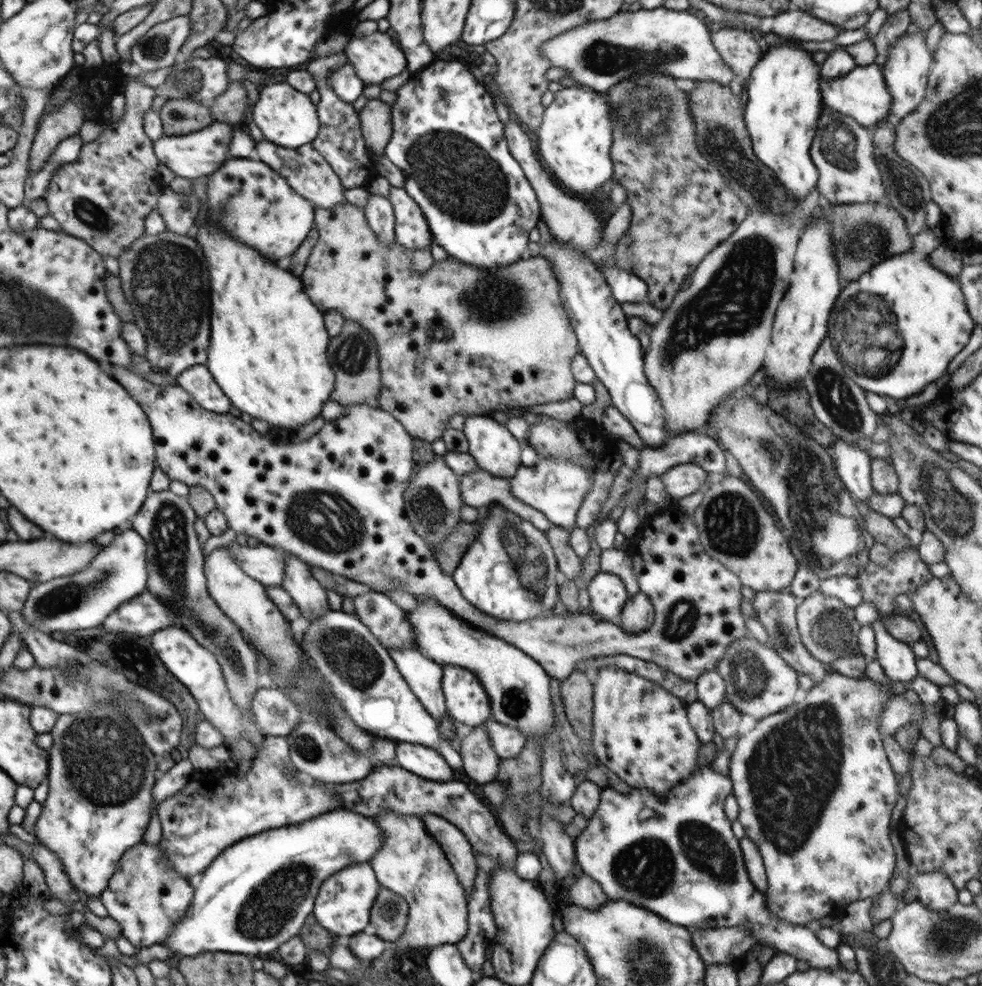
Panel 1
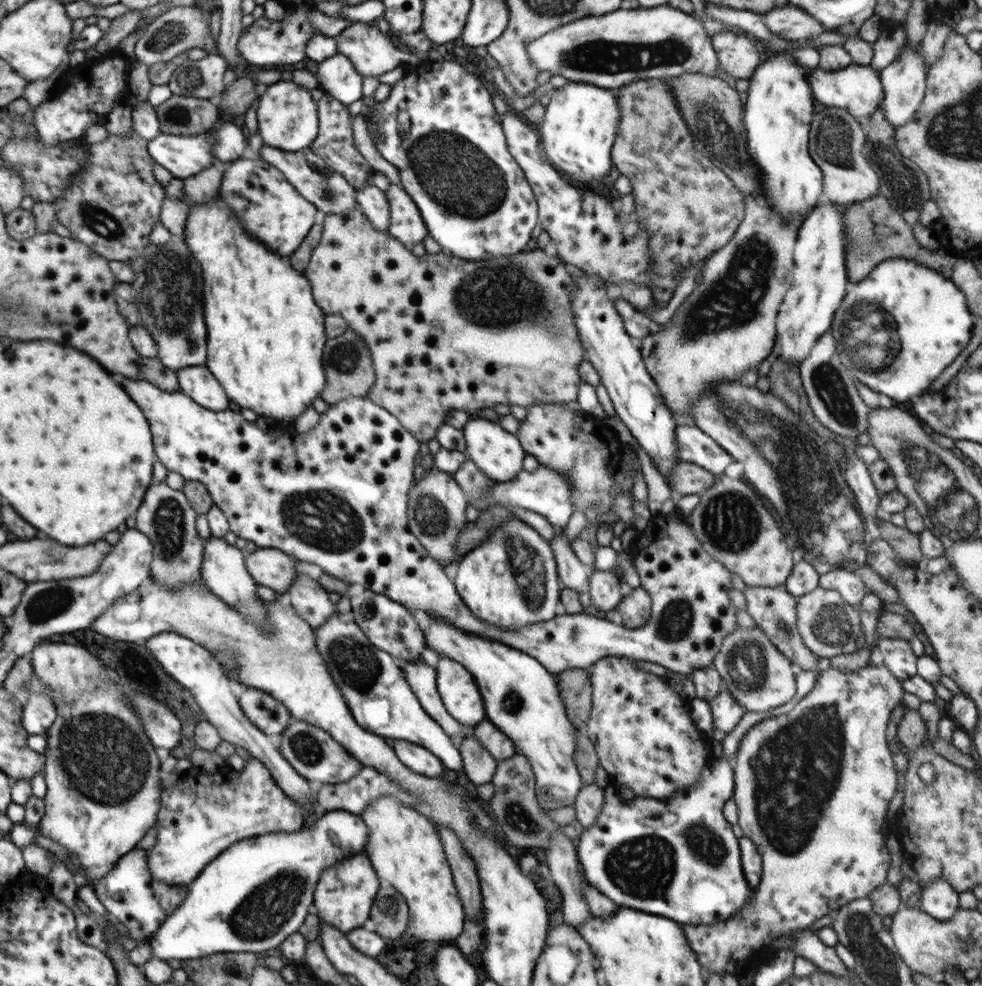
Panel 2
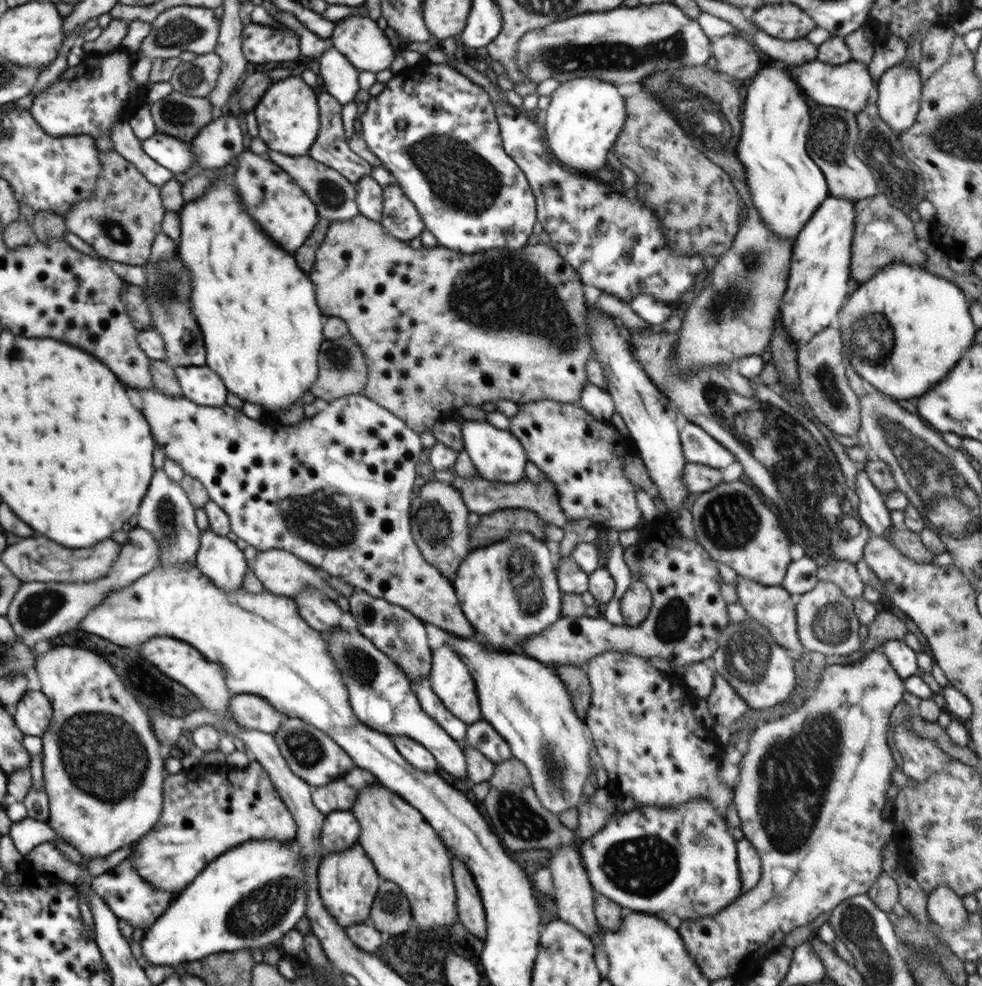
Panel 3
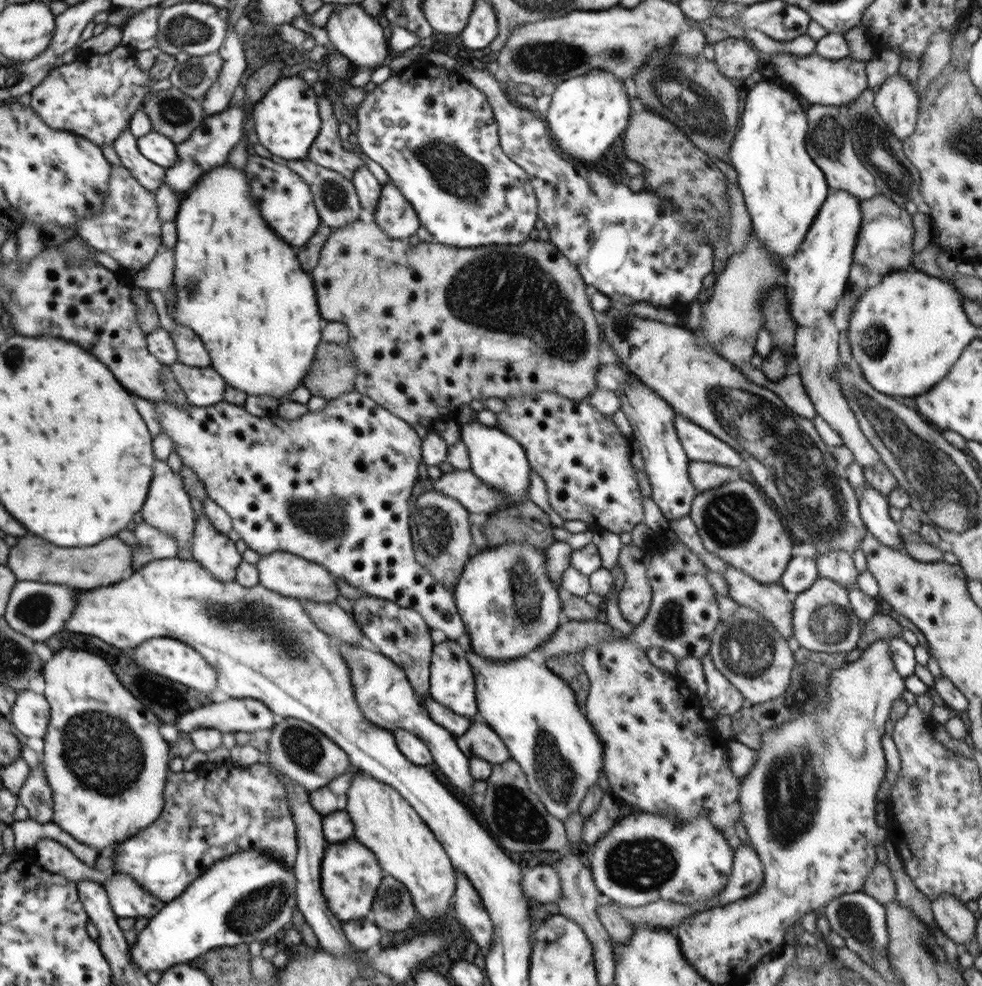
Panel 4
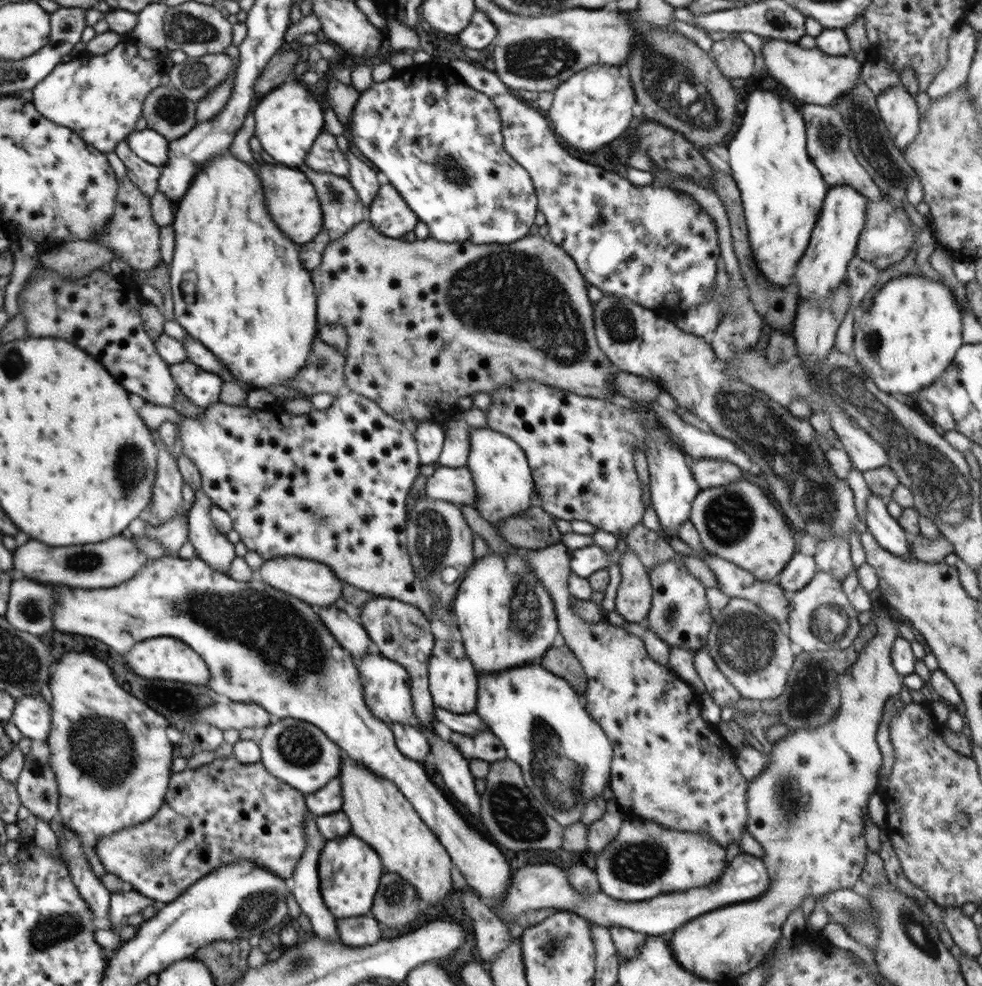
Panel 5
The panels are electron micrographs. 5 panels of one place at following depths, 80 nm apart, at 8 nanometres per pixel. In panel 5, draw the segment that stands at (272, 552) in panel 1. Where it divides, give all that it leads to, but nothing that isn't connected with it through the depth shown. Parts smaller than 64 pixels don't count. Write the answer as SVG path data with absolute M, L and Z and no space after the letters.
M278 557L265 560L257 575L266 584L283 590L294 598L299 598L314 608L334 605L342 596L343 582L322 562L306 560L298 557Z

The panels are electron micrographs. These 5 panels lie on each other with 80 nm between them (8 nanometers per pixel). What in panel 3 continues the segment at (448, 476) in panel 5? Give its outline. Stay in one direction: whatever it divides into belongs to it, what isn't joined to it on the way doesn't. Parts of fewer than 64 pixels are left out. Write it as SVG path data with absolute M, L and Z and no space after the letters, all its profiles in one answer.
M541 473L538 484L530 481L528 477L524 477L517 484L506 484L487 481L480 476L475 476L475 478L462 478L458 476L450 484L454 485L455 489L461 492L469 512L485 515L506 507L527 508L539 514L539 517L548 522L548 524L565 527L568 521L566 513L559 505L559 492L555 491L555 484L543 473Z

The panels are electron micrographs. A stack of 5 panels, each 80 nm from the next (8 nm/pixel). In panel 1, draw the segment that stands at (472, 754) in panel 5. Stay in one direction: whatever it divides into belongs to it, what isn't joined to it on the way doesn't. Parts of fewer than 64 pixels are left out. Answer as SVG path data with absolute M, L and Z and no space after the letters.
M492 719L484 725L486 725L494 750L497 750L501 759L517 757L526 746L527 736L519 728L506 726Z

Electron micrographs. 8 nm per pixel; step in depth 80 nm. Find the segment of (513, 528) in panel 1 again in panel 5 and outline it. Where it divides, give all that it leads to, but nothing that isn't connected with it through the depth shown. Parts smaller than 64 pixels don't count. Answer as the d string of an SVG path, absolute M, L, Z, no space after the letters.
M489 552L486 556L475 559L458 586L452 607L456 614L458 639L478 673L497 673L532 663L532 659L544 656L550 647L559 642L559 624L554 601L547 588L534 576L529 562L516 554L502 556Z

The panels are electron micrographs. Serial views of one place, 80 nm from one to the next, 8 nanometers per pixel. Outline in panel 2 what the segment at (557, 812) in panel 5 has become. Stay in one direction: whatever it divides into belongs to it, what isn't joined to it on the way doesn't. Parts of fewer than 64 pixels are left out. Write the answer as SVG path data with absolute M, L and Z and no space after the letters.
M430 615L428 620L430 620L430 626L427 630L423 630L425 645L439 656L447 656L462 663L462 666L473 674L480 694L484 698L487 719L515 742L518 753L529 758L536 779L535 792L540 806L547 811L567 806L573 807L578 792L583 786L578 768L573 761L578 729L568 718L556 676L550 674L535 658L521 650L506 646L500 641L463 631L440 617Z

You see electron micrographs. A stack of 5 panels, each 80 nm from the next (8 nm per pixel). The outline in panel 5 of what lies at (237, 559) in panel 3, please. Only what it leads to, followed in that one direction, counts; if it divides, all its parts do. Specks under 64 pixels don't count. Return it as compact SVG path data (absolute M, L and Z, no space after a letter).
M204 489L194 492L195 501L187 511L188 540L193 544L198 558L207 562L214 570L226 573L237 557L234 543L214 526L210 514L213 502Z

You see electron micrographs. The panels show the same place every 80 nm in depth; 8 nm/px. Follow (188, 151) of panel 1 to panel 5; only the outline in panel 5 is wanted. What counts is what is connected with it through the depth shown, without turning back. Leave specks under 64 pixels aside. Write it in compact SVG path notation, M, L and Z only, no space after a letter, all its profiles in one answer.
M146 128L134 130L126 139L133 153L142 160L157 167L162 167L167 163L168 141L162 134Z

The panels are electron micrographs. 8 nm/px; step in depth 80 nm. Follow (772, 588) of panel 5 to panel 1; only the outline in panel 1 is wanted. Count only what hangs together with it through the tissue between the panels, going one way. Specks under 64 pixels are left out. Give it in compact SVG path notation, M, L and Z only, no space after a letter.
M787 589L770 592L757 592L752 600L755 608L755 618L758 619L767 630L770 646L796 671L806 674L813 680L813 684L822 682L827 675L824 663L814 658L801 641L799 628L797 627L797 606L800 600Z

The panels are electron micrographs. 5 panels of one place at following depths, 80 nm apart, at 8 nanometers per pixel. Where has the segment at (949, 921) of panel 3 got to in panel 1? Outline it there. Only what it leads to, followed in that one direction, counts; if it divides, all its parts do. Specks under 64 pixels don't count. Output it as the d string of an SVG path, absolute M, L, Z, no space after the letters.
M912 870L909 874L910 885L917 890L917 900L934 912L946 912L958 902L958 889L943 872L917 873Z

